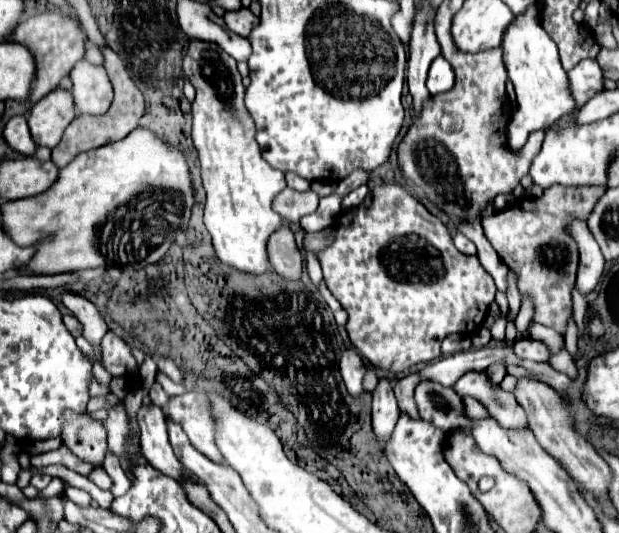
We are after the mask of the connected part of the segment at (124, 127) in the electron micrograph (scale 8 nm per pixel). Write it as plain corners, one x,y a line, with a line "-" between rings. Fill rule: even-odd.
103,50
103,56
105,56
105,70
109,74
109,80
113,84
113,90
115,90
115,98
113,98
113,104
111,108
107,110
107,114
103,116
77,116
65,130
61,142
53,148
53,160
55,164
59,164
59,168
67,166
75,156
79,156
81,152
87,152
87,150
93,150
93,148
99,148
107,142
115,142
119,138
125,138
131,130
135,130
139,126
139,120
145,112
145,100
143,100
143,94
139,90
139,86
133,82
127,66
123,64
123,60
113,52
113,50

